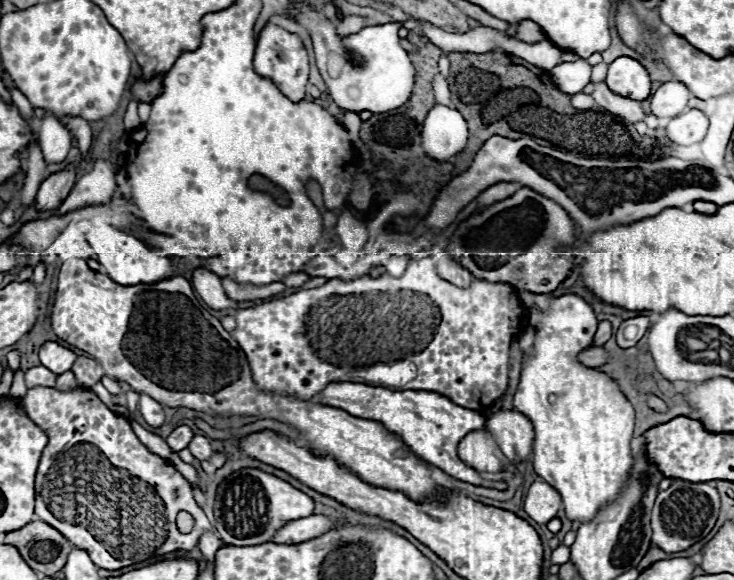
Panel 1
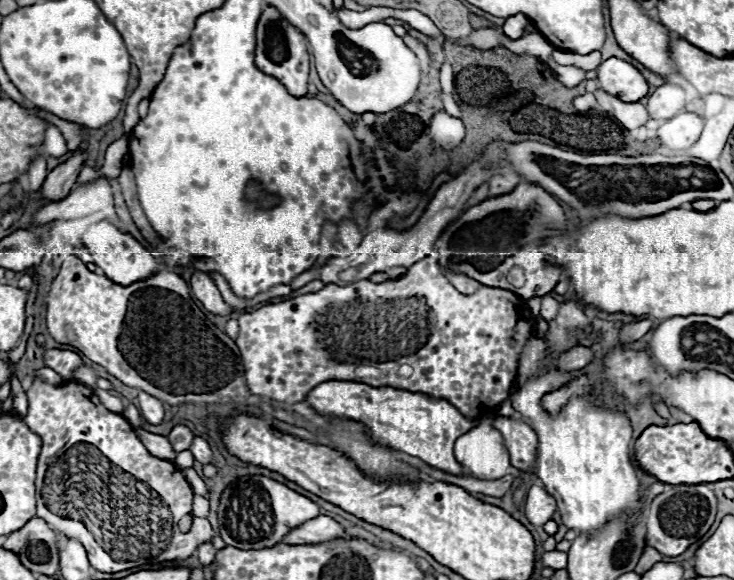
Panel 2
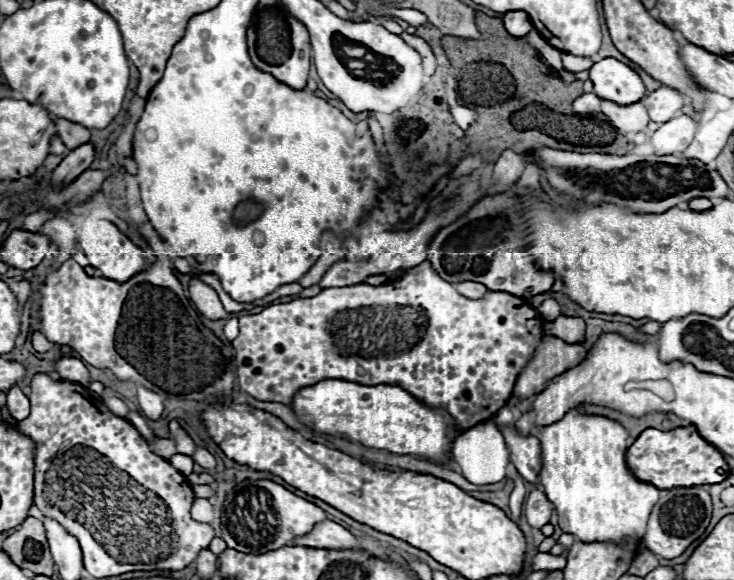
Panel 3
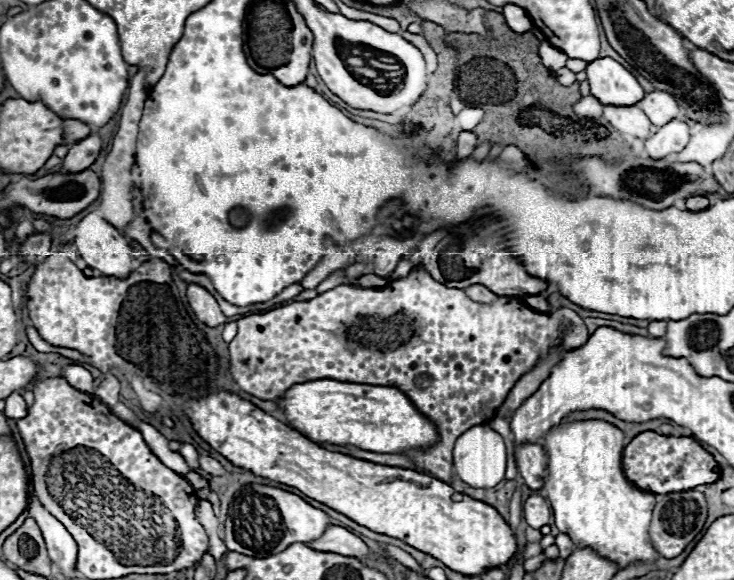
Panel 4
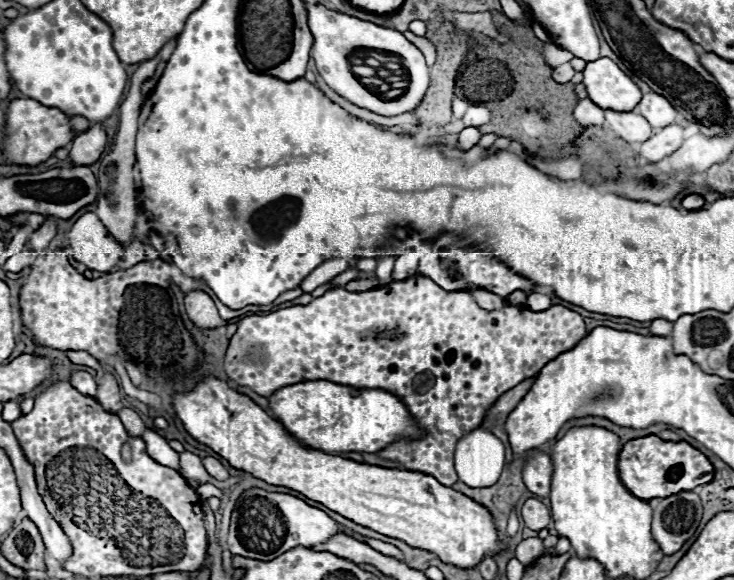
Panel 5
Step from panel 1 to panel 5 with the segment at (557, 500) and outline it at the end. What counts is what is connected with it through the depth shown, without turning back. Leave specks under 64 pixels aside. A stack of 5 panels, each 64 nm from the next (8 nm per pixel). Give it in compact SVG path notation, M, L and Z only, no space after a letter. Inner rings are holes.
M528 498L524 502L524 506L522 506L522 518L524 518L524 522L526 522L528 528L542 530L550 522L550 510L548 510L548 506L542 500Z

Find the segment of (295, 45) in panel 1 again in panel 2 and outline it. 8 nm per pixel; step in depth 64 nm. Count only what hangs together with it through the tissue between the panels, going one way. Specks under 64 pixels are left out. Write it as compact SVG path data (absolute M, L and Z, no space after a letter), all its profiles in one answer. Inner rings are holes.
M267 4L263 5L255 32L254 63L260 72L274 76L278 82L282 82L292 96L296 98L306 96L306 84L310 72L310 54L306 48L306 38L288 22L273 24L272 19L276 19L275 17L278 17L278 11Z

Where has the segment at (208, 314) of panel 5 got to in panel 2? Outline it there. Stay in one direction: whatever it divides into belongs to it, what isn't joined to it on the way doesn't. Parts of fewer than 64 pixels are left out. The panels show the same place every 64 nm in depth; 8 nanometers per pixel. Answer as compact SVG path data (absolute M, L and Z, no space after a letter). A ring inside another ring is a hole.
M196 270L196 272L192 274L190 288L192 288L194 296L204 304L204 308L210 310L212 314L224 316L224 314L230 314L230 312L232 312L232 308L224 302L222 294L220 294L220 290L216 288L214 280L210 278L210 274Z

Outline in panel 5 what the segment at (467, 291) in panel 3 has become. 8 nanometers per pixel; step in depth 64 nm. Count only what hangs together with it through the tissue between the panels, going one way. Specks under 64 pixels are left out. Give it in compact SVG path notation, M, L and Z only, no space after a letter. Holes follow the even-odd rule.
M484 288L472 290L472 296L474 296L476 302L478 302L482 308L486 308L486 310L498 310L498 308L502 308L502 306L506 304L506 300L504 300L502 296L496 296L496 294L492 294L492 292L484 290Z

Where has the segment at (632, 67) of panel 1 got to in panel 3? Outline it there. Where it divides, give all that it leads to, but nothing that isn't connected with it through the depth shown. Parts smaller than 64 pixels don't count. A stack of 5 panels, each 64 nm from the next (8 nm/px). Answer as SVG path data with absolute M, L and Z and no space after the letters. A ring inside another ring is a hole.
M604 58L590 68L594 92L600 98L616 100L618 104L634 104L646 94L642 78L616 58Z

